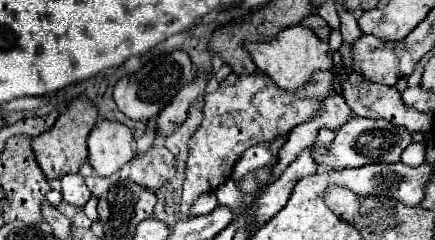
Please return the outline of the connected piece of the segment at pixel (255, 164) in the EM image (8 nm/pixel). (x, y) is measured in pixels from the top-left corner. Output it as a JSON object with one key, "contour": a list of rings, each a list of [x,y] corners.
{"contour":[[[260,143],[260,145],[254,145],[252,149],[246,149],[246,153],[242,153],[240,161],[236,163],[234,167],[234,173],[232,173],[232,179],[238,181],[242,175],[266,165],[272,161],[272,153],[270,153],[270,143]]]}

